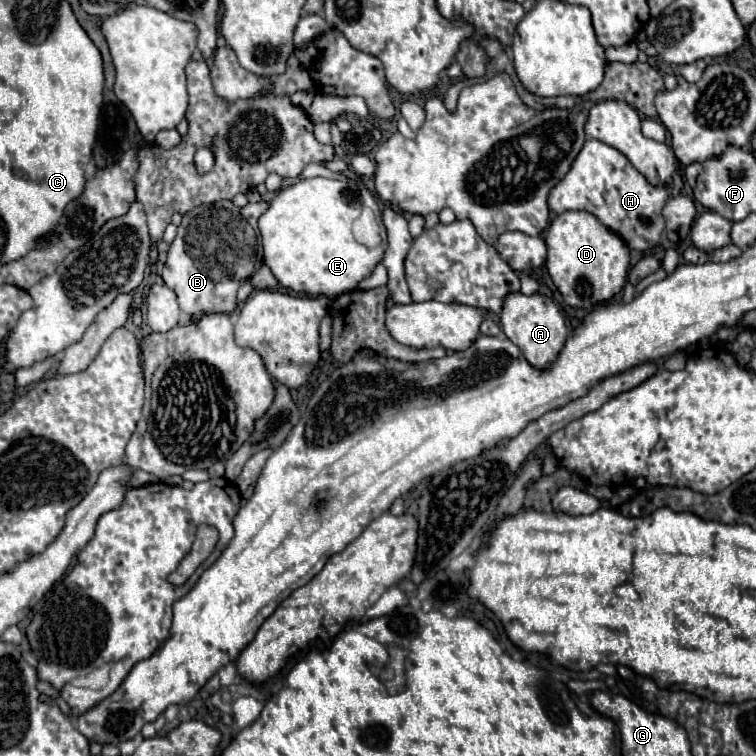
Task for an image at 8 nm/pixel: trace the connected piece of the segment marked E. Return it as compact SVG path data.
M308 178L286 190L276 192L270 208L260 216L258 228L262 232L264 244L264 264L270 266L272 274L280 284L289 280L311 280L320 284L334 298L342 292L356 290L358 284L372 274L376 264L382 262L386 244L378 248L368 248L354 240L352 222L360 216L364 202L360 198L360 186L354 180L334 180L334 178Z

